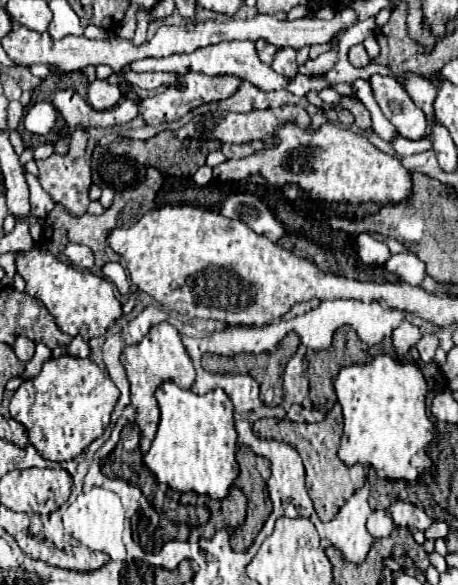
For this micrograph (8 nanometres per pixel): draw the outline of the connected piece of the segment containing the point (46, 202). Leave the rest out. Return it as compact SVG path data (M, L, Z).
M24 172L24 178L30 186L30 204L32 204L32 216L34 218L44 218L52 208L54 208L54 200L42 190L40 182L36 176Z

